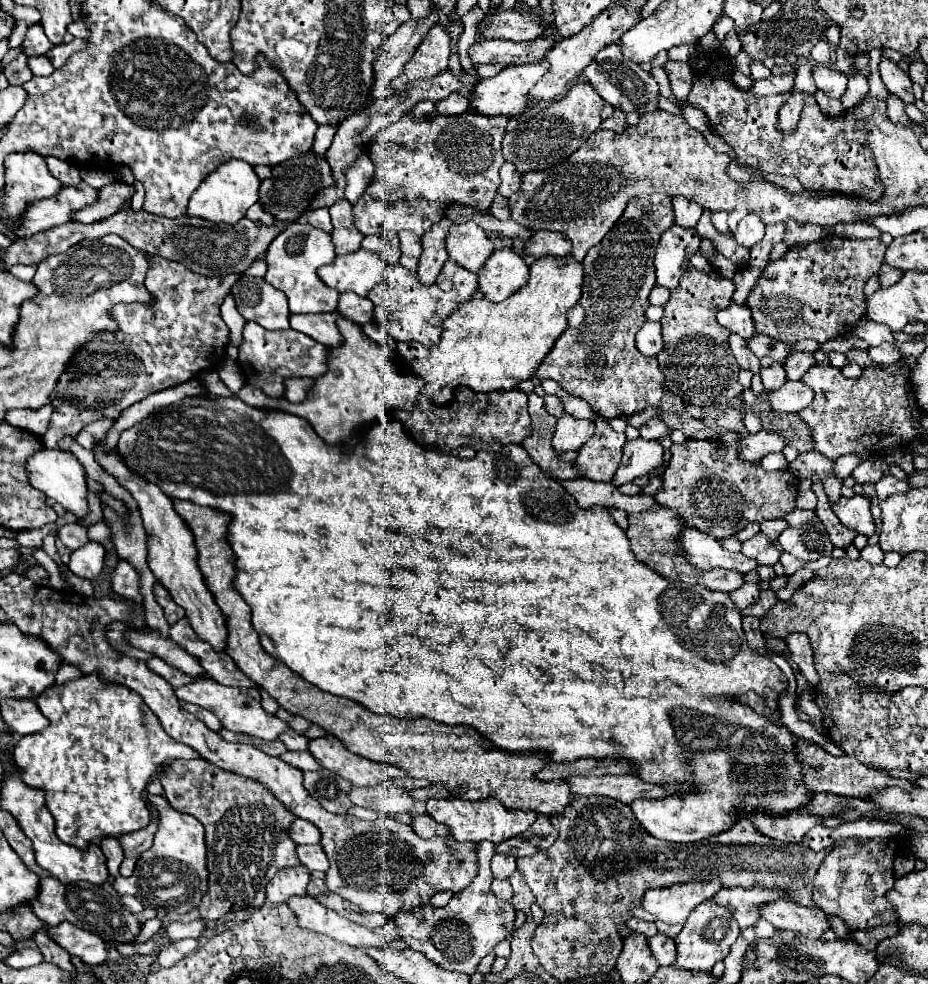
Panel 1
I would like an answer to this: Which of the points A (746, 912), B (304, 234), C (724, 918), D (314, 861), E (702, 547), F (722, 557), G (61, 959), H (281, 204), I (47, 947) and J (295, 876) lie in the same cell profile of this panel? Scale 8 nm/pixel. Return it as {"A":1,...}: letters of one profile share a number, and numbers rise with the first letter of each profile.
{"A":1,"B":2,"C":3,"D":4,"E":5,"F":5,"G":6,"H":7,"I":6,"J":8}

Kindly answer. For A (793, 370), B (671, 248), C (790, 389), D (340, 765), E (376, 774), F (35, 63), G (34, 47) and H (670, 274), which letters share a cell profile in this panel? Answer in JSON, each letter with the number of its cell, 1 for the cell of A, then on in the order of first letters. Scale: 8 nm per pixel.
{"A":1,"B":2,"C":3,"D":4,"E":4,"F":5,"G":6,"H":2}

